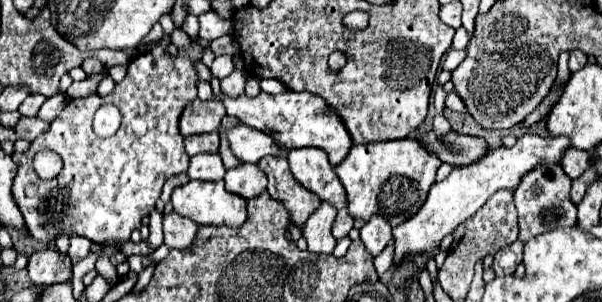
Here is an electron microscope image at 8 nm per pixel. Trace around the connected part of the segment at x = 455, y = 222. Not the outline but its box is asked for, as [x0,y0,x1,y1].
[392,133,570,265]

